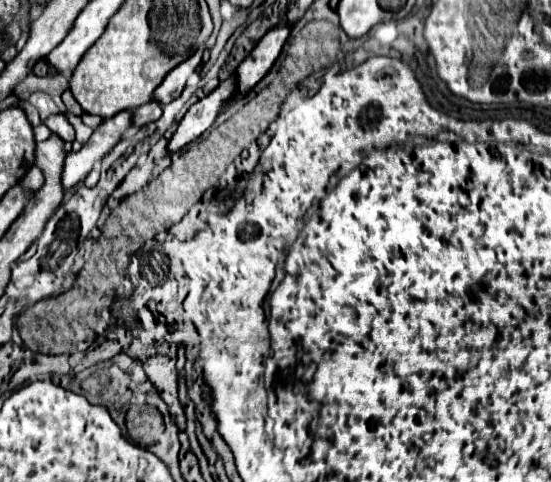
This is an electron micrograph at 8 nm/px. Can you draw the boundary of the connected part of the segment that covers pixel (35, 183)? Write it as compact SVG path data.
M32 165L32 167L28 169L28 173L24 175L24 179L22 179L22 187L28 191L28 195L30 195L30 199L32 199L34 193L36 193L42 185L44 185L44 173L40 171L38 165Z

